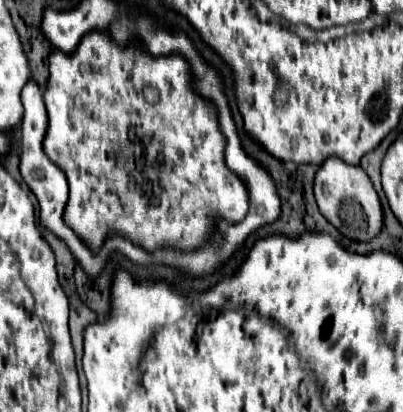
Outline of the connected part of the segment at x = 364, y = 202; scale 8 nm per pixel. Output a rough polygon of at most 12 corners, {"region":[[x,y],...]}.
{"region":[[325,160],[315,176],[321,214],[347,238],[383,228],[361,166]]}

